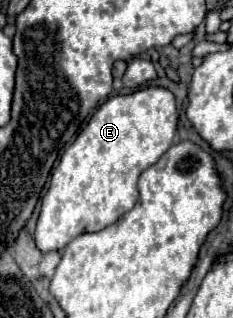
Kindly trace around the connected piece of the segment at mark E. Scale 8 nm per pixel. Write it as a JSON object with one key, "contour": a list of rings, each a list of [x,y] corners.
{"contour":[[[148,86],[132,94],[118,94],[108,98],[90,118],[88,126],[76,136],[76,140],[62,154],[56,170],[50,178],[50,188],[42,198],[40,218],[36,224],[36,246],[42,252],[62,250],[70,240],[82,232],[96,232],[116,222],[138,200],[138,176],[160,160],[160,156],[172,146],[178,126],[176,98],[168,88]]]}

